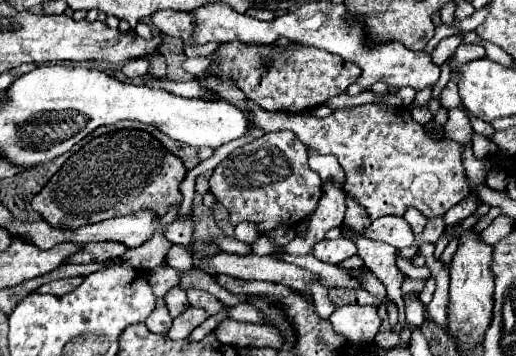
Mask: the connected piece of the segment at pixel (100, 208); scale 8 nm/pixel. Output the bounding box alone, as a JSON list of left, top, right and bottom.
[33,130,187,230]

